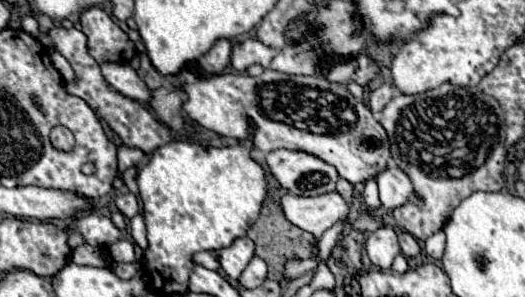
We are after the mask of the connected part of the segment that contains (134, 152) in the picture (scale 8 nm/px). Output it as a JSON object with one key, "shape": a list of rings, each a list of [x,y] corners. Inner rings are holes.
{"shape":[[[120,147],[118,149],[118,175],[116,175],[116,181],[114,181],[114,187],[120,187],[122,185],[122,173],[130,167],[138,167],[140,161],[144,159],[144,153],[138,151],[138,149],[130,149],[130,147]]]}

